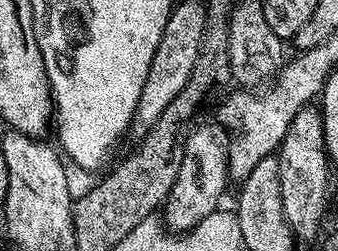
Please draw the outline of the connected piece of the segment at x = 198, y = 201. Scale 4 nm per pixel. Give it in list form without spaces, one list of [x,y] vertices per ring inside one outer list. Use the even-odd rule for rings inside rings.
[[[200,122],[187,136],[177,181],[173,181],[173,189],[161,208],[164,224],[175,233],[193,230],[201,221],[205,221],[205,217],[220,210],[222,203],[219,202],[227,191],[231,140],[218,122],[202,123]]]

